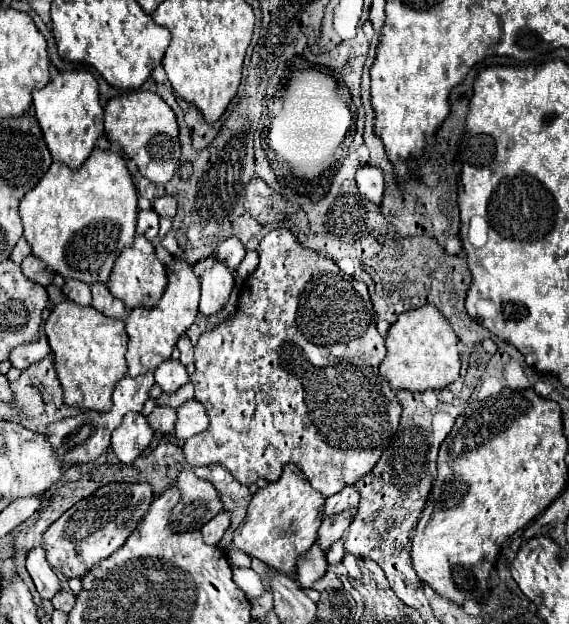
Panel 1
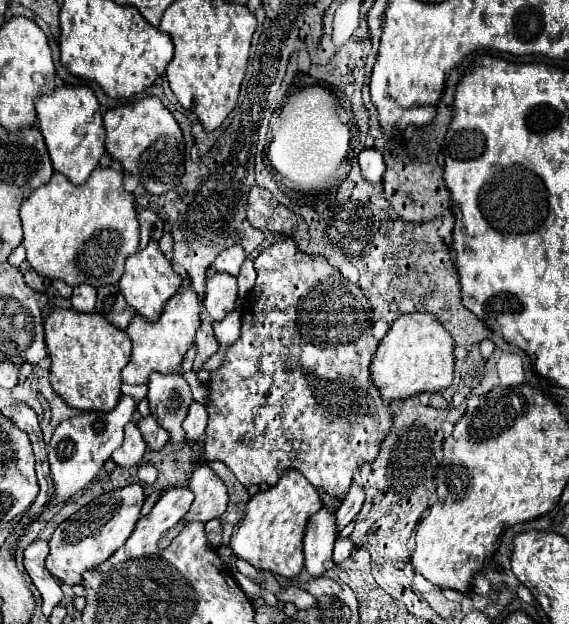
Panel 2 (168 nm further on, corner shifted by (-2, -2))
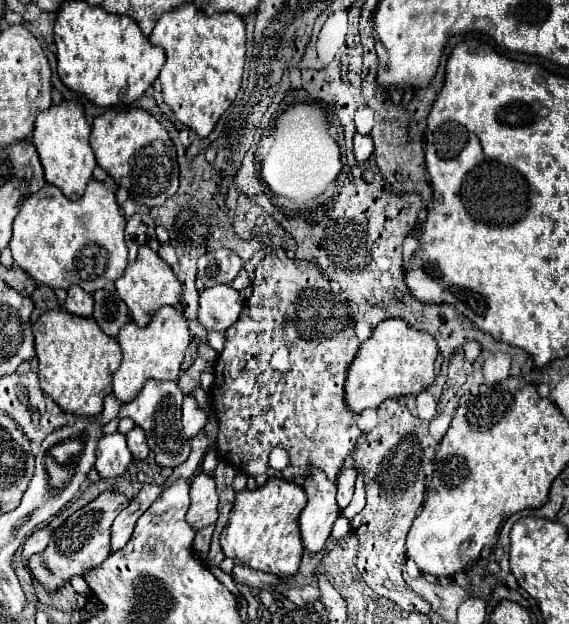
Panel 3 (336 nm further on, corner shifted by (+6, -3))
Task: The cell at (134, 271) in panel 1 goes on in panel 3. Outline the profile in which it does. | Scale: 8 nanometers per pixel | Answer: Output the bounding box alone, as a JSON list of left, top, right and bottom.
[116,246,182,326]

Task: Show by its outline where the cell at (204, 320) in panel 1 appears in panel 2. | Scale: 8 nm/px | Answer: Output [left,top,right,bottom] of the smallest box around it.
[194,321,218,371]

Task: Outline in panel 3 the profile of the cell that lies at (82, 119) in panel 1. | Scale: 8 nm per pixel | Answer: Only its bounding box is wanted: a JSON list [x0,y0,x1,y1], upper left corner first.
[32,102,96,200]

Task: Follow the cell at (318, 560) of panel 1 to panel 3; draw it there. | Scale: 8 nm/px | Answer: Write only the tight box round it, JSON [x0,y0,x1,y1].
[300,470,340,556]

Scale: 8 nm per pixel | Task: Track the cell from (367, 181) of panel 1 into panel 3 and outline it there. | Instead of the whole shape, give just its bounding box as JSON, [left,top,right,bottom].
[354,134,374,162]

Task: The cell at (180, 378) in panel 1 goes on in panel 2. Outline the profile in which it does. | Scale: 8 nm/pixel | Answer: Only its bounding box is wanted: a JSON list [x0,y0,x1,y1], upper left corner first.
[146,373,194,451]

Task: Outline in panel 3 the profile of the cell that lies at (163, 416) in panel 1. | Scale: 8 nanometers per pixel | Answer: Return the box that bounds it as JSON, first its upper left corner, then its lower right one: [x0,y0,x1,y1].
[128,426,150,460]

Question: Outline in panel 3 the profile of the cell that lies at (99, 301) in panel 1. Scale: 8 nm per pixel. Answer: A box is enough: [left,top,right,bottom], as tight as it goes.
[94,288,130,336]

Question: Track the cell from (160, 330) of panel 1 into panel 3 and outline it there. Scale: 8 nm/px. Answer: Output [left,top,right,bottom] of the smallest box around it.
[112,306,192,402]

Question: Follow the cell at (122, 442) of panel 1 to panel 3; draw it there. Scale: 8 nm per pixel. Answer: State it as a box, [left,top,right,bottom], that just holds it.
[96,432,132,478]

